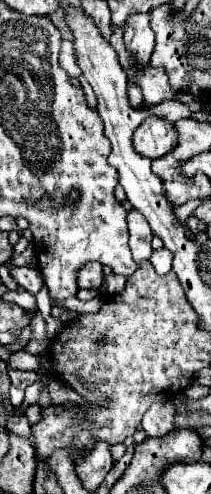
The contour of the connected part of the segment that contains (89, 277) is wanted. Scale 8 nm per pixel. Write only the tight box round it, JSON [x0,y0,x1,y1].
[78,263,102,289]

